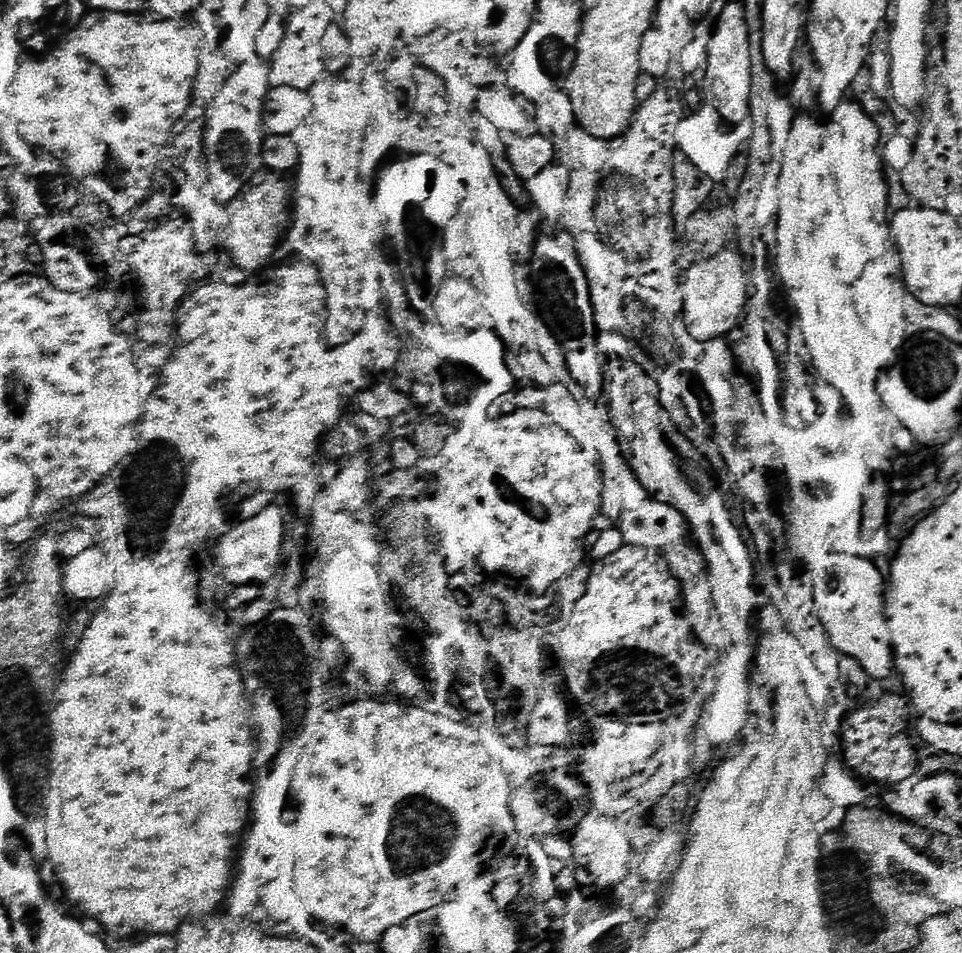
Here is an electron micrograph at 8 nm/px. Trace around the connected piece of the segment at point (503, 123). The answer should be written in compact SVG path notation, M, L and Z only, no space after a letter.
M482 87L474 111L490 119L498 129L508 129L512 133L520 131L526 119L526 113L520 111L514 101L494 87Z

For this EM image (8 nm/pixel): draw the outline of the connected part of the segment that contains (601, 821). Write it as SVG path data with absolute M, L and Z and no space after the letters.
M588 809L580 815L578 819L578 825L574 829L574 835L572 835L572 847L574 847L574 853L576 853L576 861L580 865L584 865L592 877L596 879L598 885L604 885L604 887L612 887L616 885L620 879L624 879L624 875L628 873L626 871L626 863L628 863L628 839L624 835L624 831L608 817L600 815L596 809Z

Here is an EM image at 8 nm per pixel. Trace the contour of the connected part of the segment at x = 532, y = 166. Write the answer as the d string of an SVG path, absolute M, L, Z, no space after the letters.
M518 133L512 143L506 147L506 157L512 163L512 171L518 179L528 181L534 177L538 171L542 171L554 157L554 147L552 143L536 133L536 135L526 135Z

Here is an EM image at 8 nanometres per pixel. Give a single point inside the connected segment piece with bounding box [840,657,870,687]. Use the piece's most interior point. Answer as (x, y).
(850, 669)

